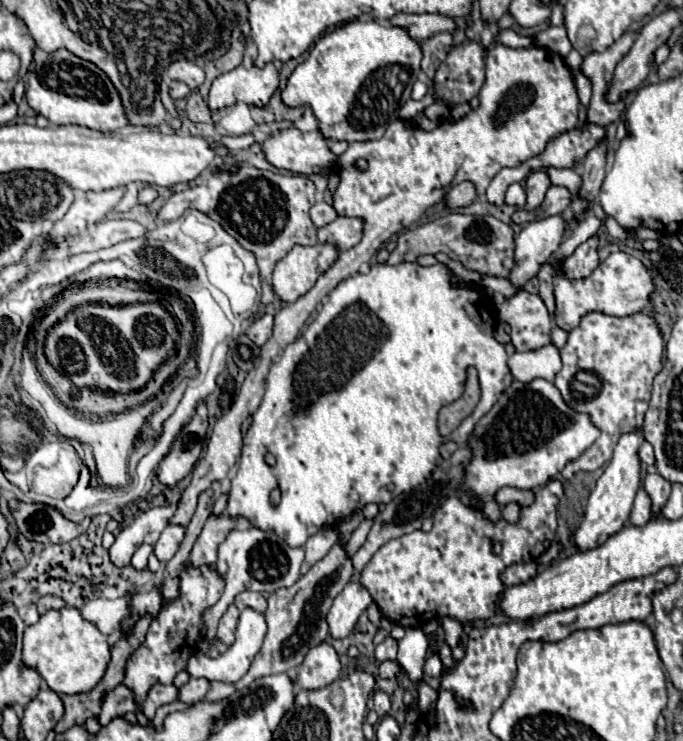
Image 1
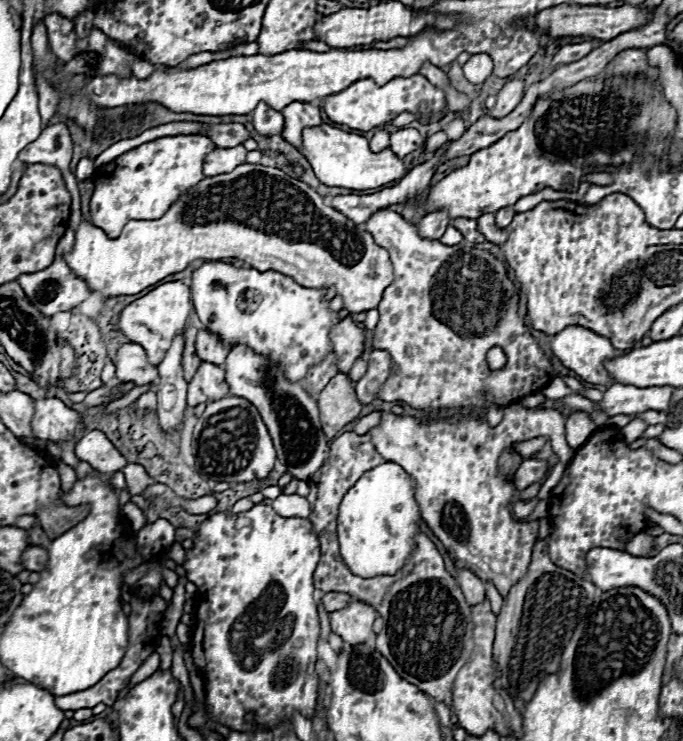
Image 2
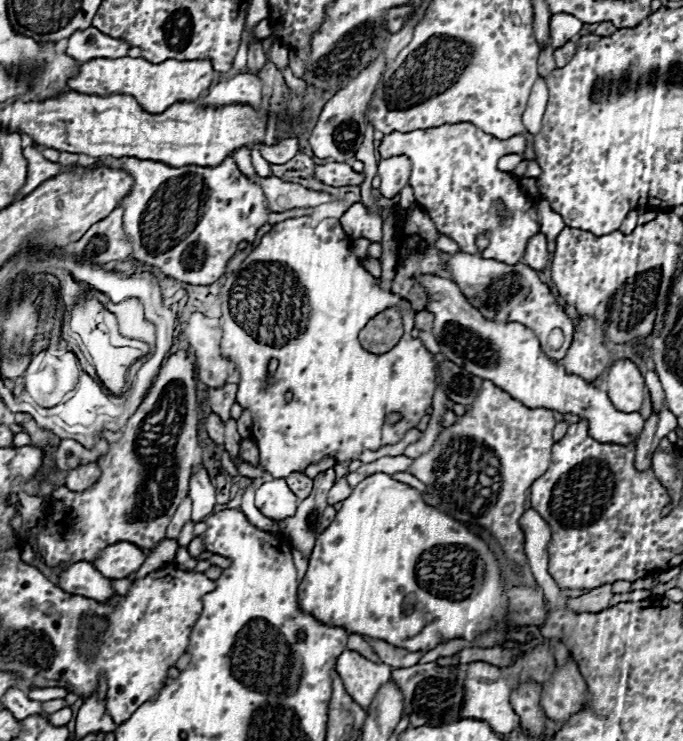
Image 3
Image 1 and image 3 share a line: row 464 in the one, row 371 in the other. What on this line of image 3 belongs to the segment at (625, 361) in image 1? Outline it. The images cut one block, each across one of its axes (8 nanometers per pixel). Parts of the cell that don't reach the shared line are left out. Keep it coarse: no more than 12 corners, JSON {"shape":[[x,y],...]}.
{"shape":[[592,316],[576,322],[560,364],[584,380],[612,364],[604,332]]}

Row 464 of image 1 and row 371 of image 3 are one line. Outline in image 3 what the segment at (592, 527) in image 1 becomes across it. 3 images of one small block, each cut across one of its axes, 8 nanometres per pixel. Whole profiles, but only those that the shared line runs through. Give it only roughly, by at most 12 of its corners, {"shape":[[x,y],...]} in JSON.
{"shape":[[616,360],[606,392],[620,412],[640,412],[644,376],[632,360]]}

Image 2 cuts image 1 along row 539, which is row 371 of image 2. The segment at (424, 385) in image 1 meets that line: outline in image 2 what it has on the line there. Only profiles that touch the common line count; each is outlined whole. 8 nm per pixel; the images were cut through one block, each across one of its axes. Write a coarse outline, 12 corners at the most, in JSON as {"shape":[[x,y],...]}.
{"shape":[[204,262],[202,324],[290,382],[330,352],[328,288]]}

